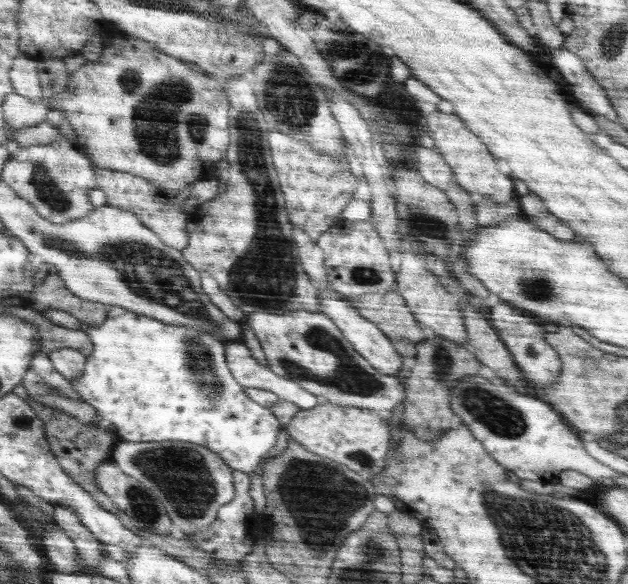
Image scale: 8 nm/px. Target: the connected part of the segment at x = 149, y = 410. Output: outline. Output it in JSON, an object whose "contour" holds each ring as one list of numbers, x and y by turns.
{"contour":[[120,306,110,307,108,320,99,327,80,325,70,312,59,309,49,309,43,314,57,326,81,328,91,335,96,344,93,354,88,357,86,371,78,380,73,380,85,402,94,406,124,441,151,443,172,440,195,443,216,452,233,470,253,476,264,456,276,446,283,427,271,409,249,398,244,386,232,375,229,364,225,364,226,348,215,338,217,334,164,324,153,317,133,314]]}

